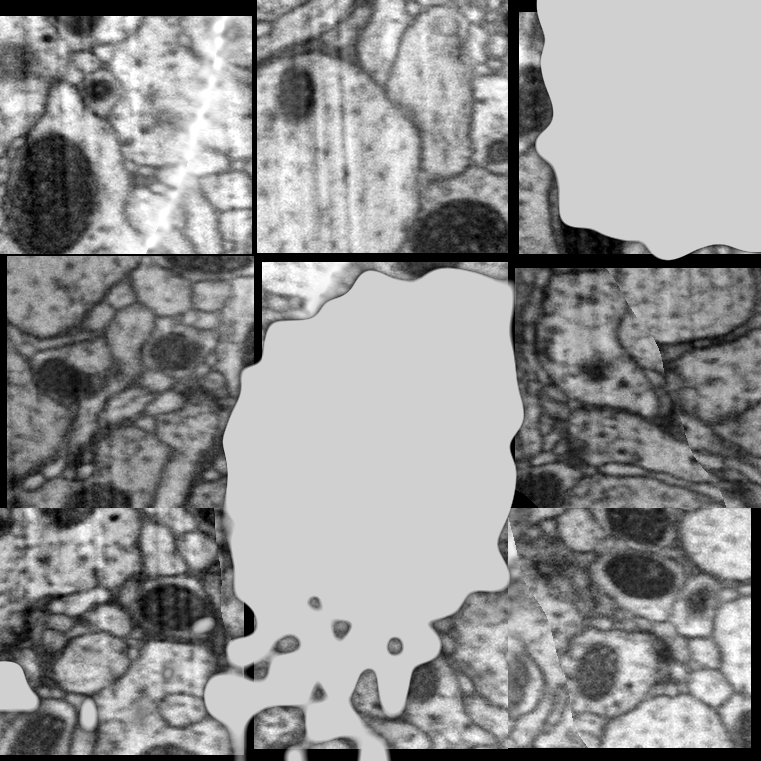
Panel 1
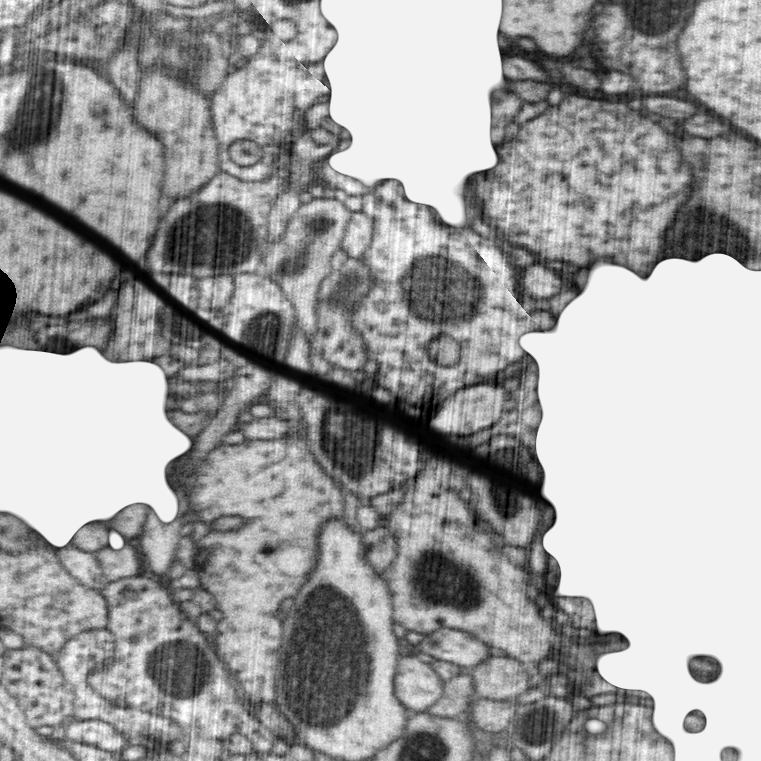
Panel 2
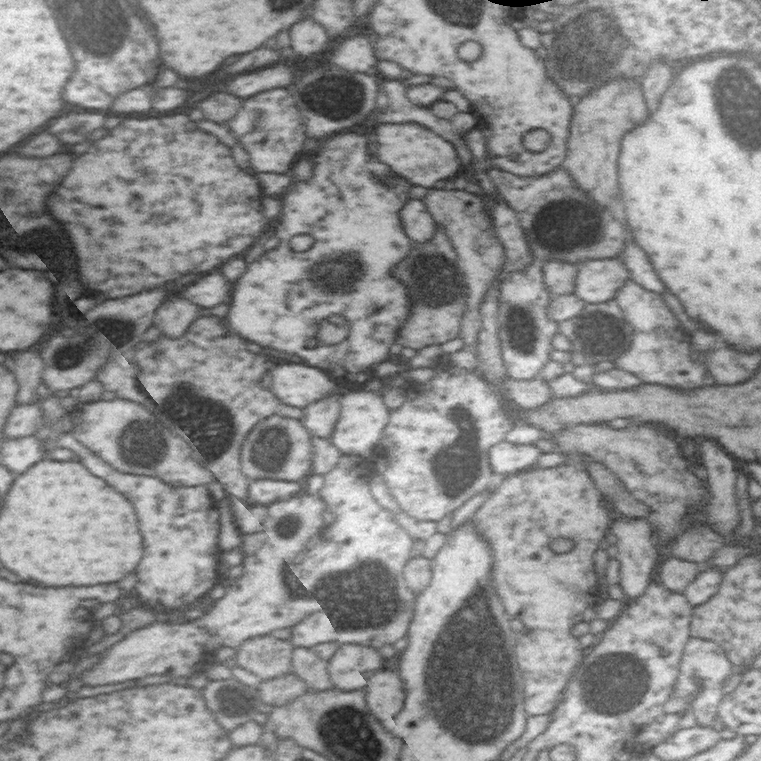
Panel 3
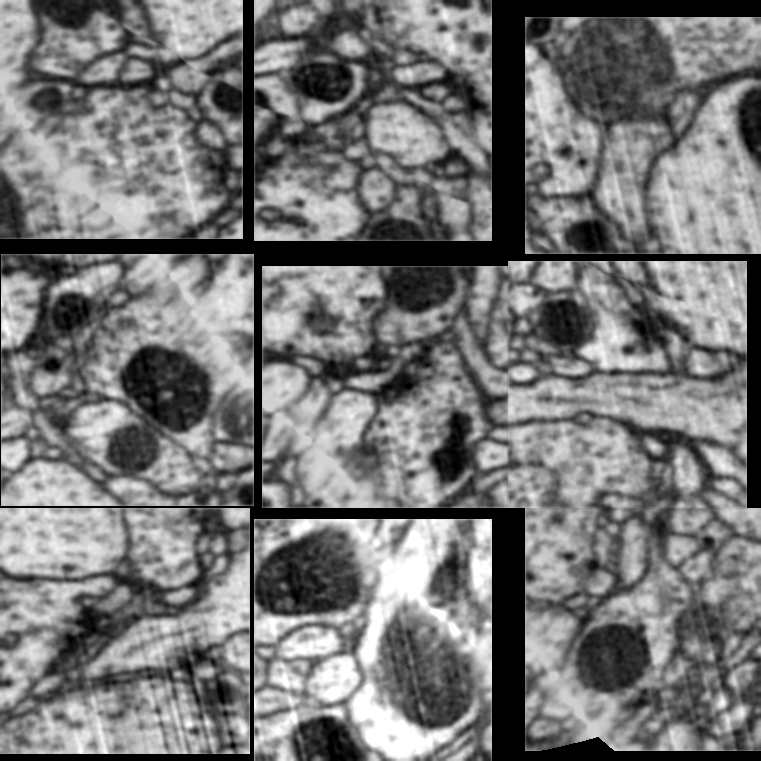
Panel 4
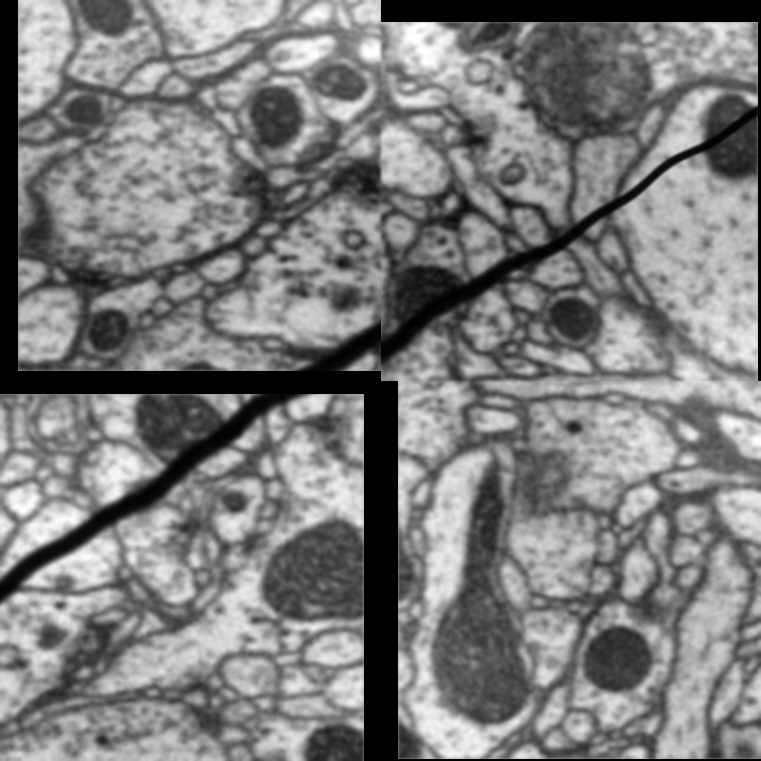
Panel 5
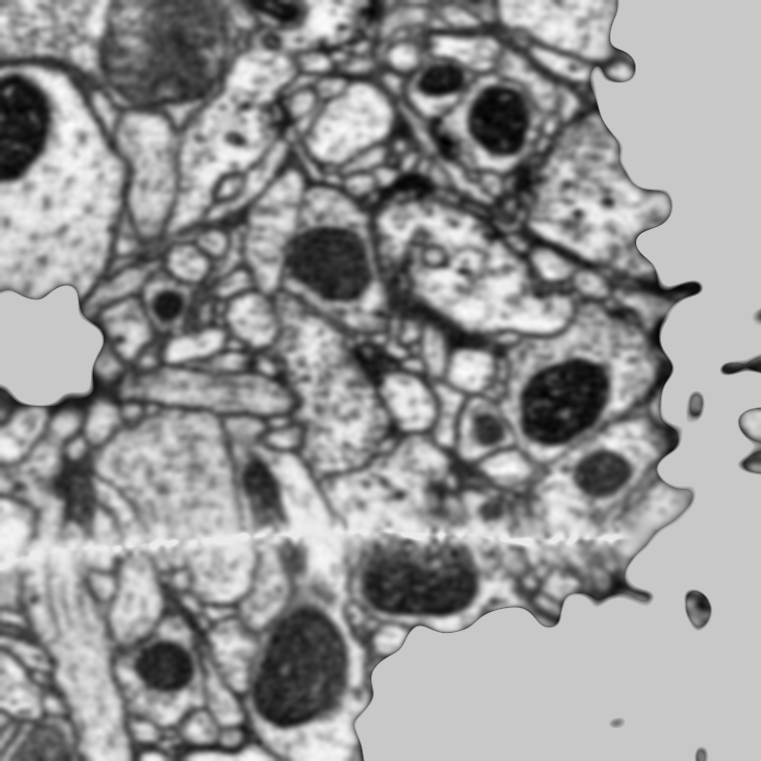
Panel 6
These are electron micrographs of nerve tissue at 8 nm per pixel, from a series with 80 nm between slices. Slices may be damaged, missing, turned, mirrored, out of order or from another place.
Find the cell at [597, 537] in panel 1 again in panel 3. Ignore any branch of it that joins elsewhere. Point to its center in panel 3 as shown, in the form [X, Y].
[174, 319]

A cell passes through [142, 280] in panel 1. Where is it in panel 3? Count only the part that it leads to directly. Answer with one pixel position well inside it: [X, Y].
[598, 280]

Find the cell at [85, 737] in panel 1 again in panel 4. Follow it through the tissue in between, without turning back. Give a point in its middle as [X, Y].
[376, 191]

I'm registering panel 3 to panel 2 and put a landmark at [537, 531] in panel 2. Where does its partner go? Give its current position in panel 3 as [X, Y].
[235, 520]

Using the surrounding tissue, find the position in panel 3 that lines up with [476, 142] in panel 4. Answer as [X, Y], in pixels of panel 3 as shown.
[484, 158]

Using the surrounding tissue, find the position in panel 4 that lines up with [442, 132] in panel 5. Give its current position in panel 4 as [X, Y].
[442, 99]

